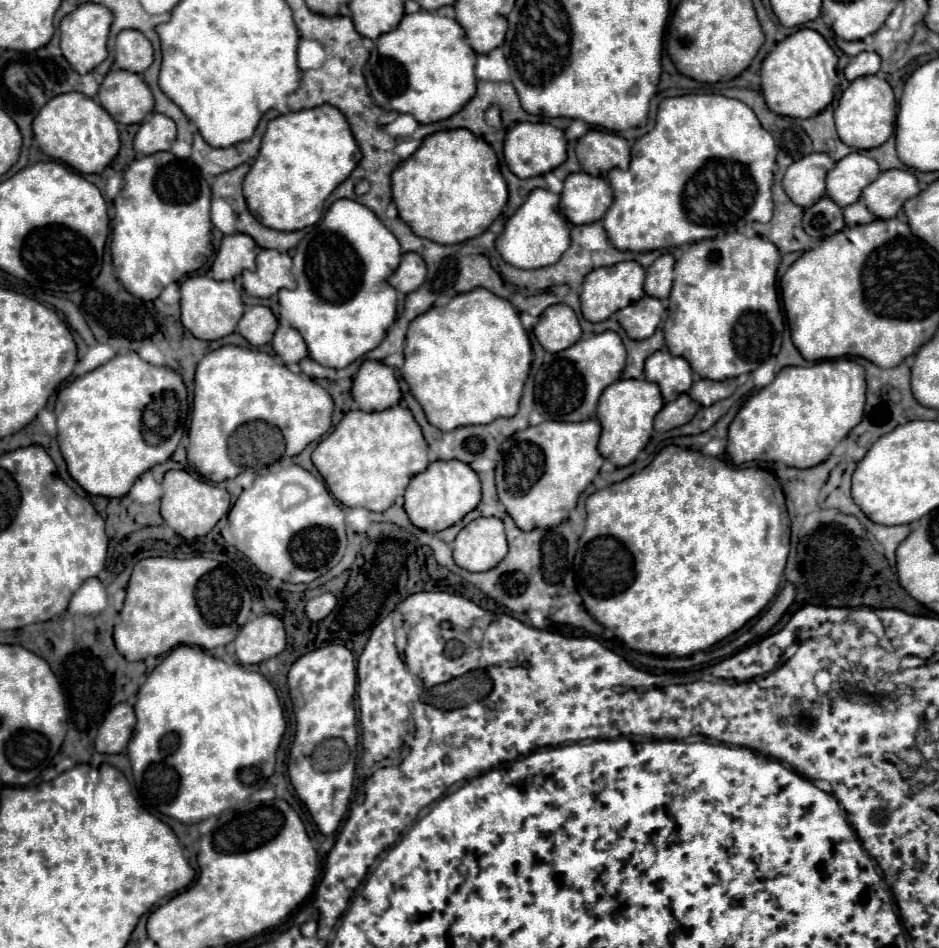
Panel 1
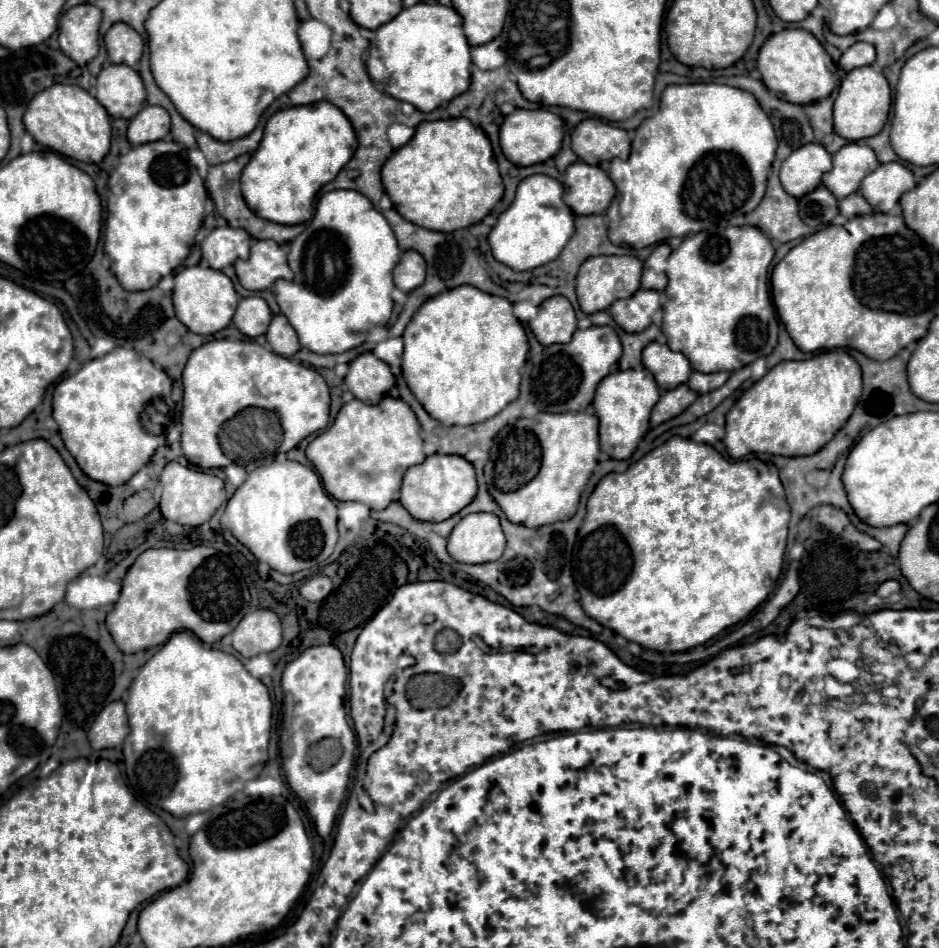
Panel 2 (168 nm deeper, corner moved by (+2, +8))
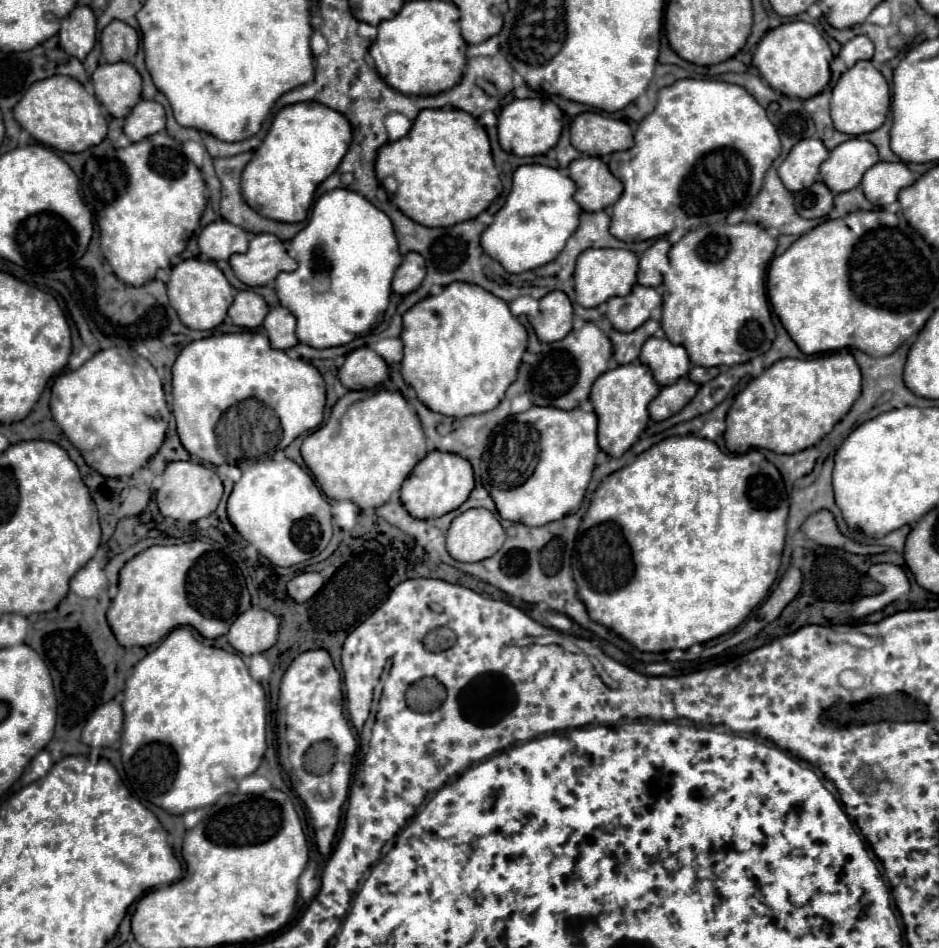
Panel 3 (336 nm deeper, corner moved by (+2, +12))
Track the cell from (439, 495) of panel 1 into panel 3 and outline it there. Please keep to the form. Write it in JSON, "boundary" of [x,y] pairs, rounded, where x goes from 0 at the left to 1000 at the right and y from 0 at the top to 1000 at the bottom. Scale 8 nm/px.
{"boundary":[[[460,475],[441,492],[441,498],[437,498],[437,502],[430,506],[426,527],[441,546],[454,549],[454,546],[469,546],[486,538],[490,532],[498,527],[503,517],[505,517],[505,500],[501,487],[488,479]]]}

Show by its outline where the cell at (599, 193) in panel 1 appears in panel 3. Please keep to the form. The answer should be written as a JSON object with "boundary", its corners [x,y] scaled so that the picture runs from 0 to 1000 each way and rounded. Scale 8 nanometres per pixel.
{"boundary":[[[620,165],[605,175],[605,186],[613,192],[611,211],[624,224],[652,217],[662,205],[662,192],[654,188],[639,167]]]}

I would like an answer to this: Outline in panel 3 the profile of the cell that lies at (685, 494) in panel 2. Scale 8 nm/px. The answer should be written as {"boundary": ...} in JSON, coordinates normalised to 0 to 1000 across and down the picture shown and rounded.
{"boundary":[[[737,458],[709,462],[684,477],[673,489],[645,502],[635,515],[626,536],[626,546],[622,546],[618,553],[613,578],[609,584],[609,603],[611,614],[616,616],[616,629],[624,637],[626,650],[633,656],[654,665],[684,688],[711,688],[718,684],[731,686],[737,679],[750,679],[784,662],[819,626],[831,599],[839,540],[840,533],[833,502],[829,494],[820,489],[808,475],[802,474],[786,480],[769,476],[758,464],[743,462]]]}

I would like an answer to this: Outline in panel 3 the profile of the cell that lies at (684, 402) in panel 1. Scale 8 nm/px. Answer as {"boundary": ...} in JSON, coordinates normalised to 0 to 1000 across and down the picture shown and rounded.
{"boundary":[[[726,399],[720,405],[705,409],[703,416],[692,424],[692,441],[703,445],[718,439],[739,420],[741,411],[743,411],[743,405],[739,405],[733,399]]]}

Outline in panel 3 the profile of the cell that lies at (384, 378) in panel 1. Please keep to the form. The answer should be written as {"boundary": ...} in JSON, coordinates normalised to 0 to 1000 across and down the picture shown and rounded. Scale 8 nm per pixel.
{"boundary":[[[388,365],[368,376],[366,386],[360,390],[360,399],[371,411],[396,411],[411,403],[413,384],[398,369]]]}

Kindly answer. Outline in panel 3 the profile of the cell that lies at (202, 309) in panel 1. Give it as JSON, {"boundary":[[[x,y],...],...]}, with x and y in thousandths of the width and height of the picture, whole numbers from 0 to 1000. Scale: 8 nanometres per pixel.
{"boundary":[[[196,274],[183,283],[179,302],[181,323],[190,329],[190,335],[204,348],[226,348],[239,340],[245,321],[249,319],[251,306],[245,302],[236,285],[226,276]]]}

